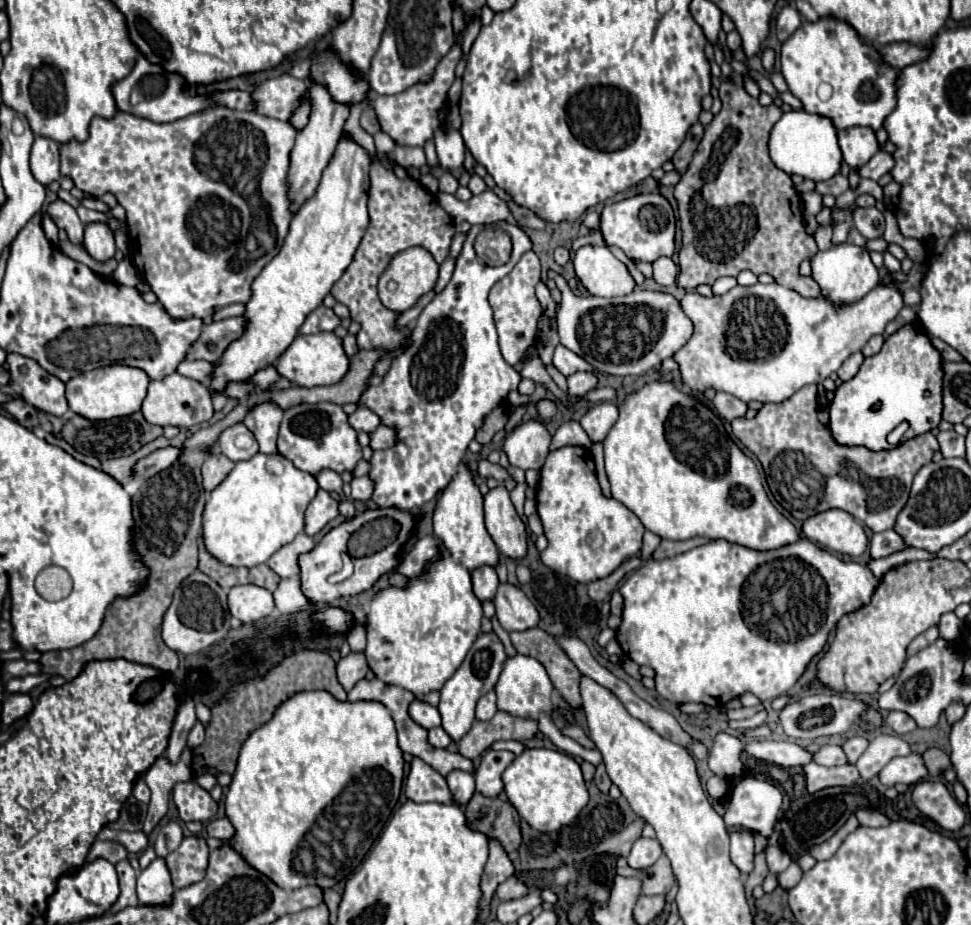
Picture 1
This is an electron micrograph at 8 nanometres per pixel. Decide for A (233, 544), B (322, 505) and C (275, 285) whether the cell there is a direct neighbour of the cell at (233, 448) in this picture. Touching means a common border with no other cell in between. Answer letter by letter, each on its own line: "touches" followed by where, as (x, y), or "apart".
A: touches (247, 459)
B: apart
C: apart

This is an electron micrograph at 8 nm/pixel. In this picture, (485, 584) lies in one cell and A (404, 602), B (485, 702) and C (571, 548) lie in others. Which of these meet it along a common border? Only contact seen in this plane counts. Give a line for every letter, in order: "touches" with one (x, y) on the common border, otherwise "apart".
A: touches (473, 590)
B: apart
C: apart

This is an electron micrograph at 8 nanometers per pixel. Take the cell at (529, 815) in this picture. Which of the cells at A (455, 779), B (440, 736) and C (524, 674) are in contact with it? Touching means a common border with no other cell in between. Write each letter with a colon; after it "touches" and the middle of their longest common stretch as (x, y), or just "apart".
A: apart
B: apart
C: touches (564, 752)

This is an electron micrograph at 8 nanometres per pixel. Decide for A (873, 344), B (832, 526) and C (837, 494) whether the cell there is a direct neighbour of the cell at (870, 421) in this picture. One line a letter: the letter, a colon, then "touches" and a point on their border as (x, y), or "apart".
A: touches (878, 351)
B: apart
C: touches (855, 445)

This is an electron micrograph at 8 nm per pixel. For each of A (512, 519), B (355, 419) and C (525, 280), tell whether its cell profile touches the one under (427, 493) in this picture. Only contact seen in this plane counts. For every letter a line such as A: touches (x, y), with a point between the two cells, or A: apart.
A: apart
B: touches (373, 413)
C: touches (492, 310)

